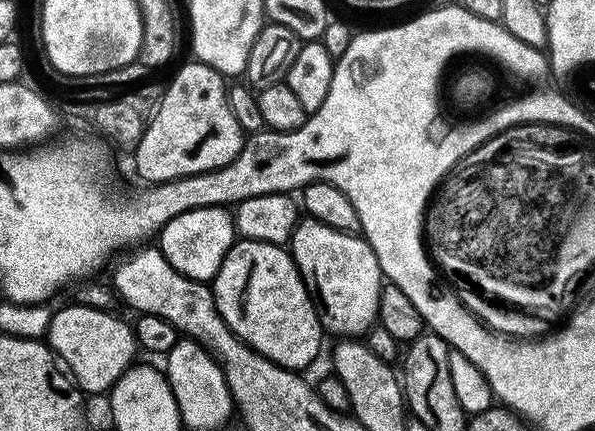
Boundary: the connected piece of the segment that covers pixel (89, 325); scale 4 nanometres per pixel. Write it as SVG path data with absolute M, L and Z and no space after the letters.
M66 307L63 311L53 312L48 346L87 396L105 396L113 391L120 377L135 366L140 339L131 324L129 327L110 311L101 311L98 307Z

